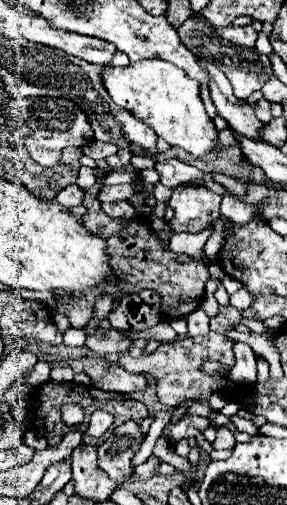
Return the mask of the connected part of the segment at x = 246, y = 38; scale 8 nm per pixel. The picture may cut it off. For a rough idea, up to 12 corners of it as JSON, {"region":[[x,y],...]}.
{"region":[[224,26],[216,32],[228,42],[254,48],[258,32],[252,26]]}

